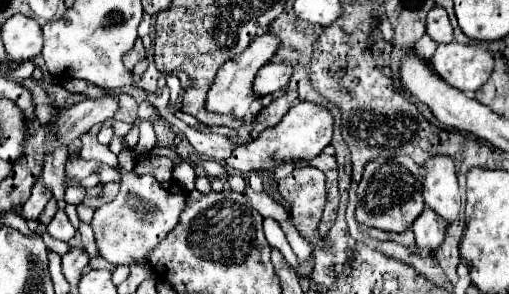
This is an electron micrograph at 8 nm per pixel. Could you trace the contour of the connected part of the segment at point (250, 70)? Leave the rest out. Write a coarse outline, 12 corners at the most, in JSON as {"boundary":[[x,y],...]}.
{"boundary":[[266,32],[224,62],[210,112],[242,116],[256,100],[256,72],[272,60],[278,36]]}

